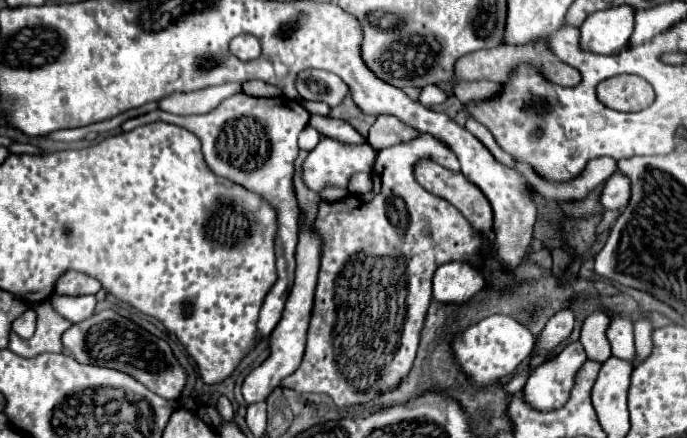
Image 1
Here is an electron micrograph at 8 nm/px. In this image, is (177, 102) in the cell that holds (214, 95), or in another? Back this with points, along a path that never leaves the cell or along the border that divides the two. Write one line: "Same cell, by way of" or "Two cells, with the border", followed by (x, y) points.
Same cell, by way of (195, 97)

